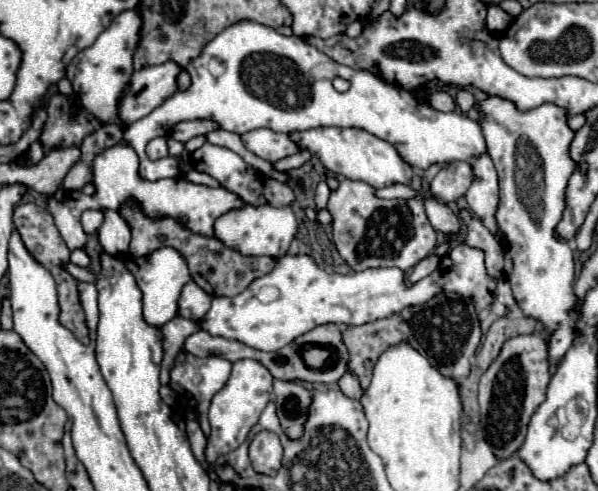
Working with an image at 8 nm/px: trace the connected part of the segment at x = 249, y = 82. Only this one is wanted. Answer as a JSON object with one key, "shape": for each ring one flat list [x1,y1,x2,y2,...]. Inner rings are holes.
{"shape":[[239,21,219,33,205,45,203,53,187,65,187,73,193,81,187,91,177,91,147,117,127,125,123,131,123,143,133,145,139,155,139,175,143,179,157,181,179,175,177,159,151,161,145,153,145,145,159,135,167,135,173,125,189,119,211,119,221,129,237,135,261,127,279,133,313,127,357,127,395,143,399,155,417,169,427,169,435,163,477,159,487,153,479,123,467,115,435,111,427,101,383,83,369,71,357,71,345,65,339,65,337,71,335,63,325,53,305,43,301,37,285,37,255,21],[319,65,321,71,325,71,321,77,313,75],[333,73,351,83,349,91,337,93,333,89]]}

